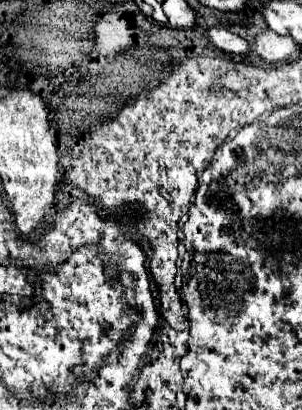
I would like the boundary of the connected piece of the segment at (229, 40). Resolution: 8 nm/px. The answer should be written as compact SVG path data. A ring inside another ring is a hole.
M223 27L209 29L207 37L209 37L209 41L213 45L217 45L219 49L223 49L227 53L249 53L249 49L251 49L251 45L243 37L231 33L231 31L223 29Z

